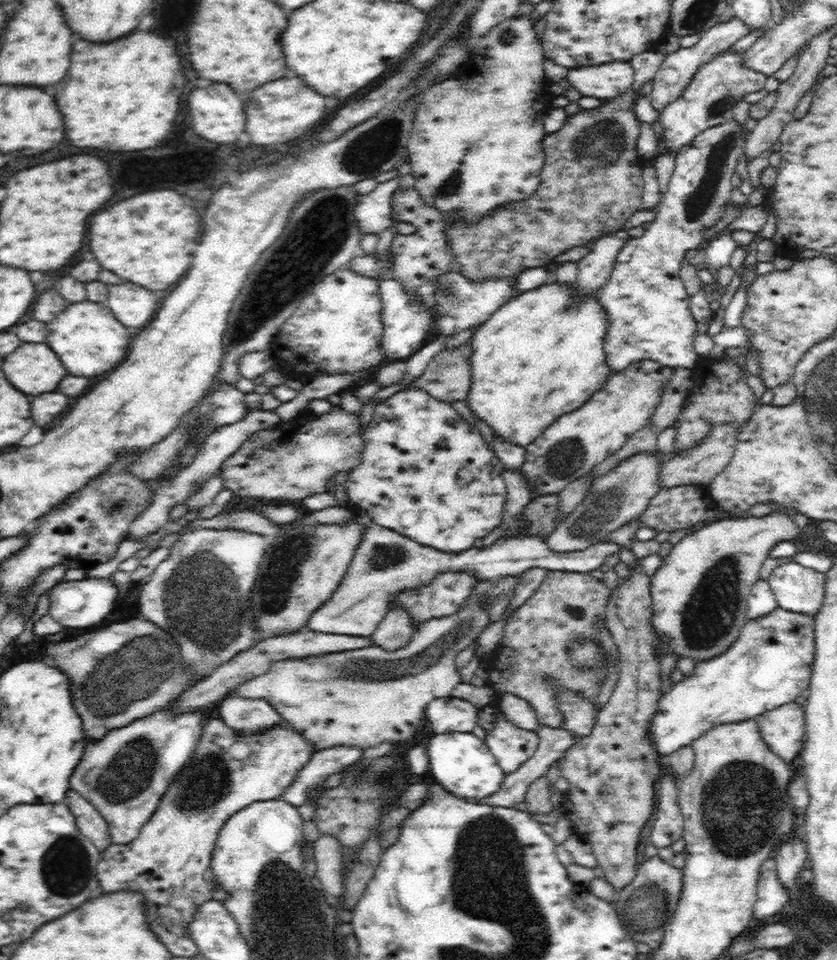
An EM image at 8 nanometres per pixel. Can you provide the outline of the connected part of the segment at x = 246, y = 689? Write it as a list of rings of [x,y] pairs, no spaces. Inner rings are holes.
[[[516,574],[498,580],[478,581],[470,598],[458,612],[420,623],[412,634],[412,640],[404,648],[386,650],[372,645],[368,648],[274,661],[264,674],[256,675],[236,685],[228,695],[263,698],[276,709],[292,729],[298,731],[306,741],[314,745],[314,751],[335,747],[366,749],[382,743],[408,742],[414,738],[416,730],[423,726],[426,705],[434,698],[450,697],[451,690],[462,682],[461,674],[456,668],[455,656],[490,626],[489,612],[493,600],[499,594],[514,595],[515,586],[520,579],[521,574]],[[360,658],[374,662],[374,680],[348,680],[342,676],[342,668]]]

